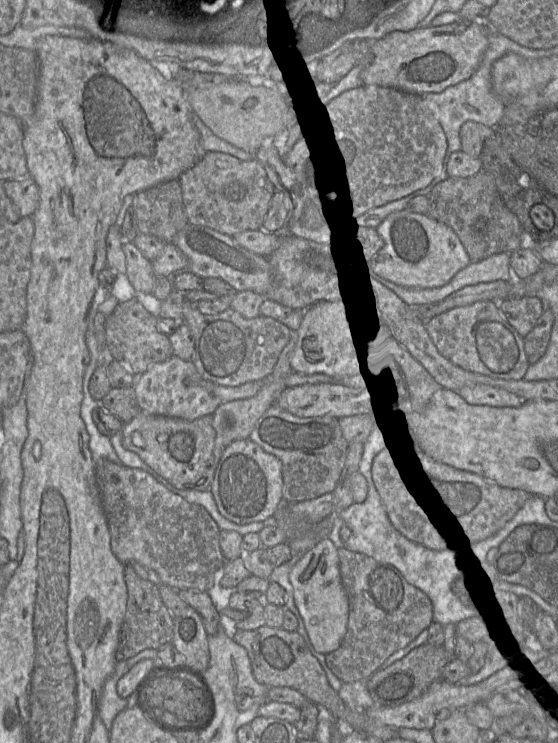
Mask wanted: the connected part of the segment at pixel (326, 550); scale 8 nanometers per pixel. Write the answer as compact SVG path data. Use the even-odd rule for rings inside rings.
M329 538L321 539L291 569L289 580L294 589L294 602L303 618L311 643L319 653L327 655L339 648L347 631L348 598L343 588L339 568L338 549Z

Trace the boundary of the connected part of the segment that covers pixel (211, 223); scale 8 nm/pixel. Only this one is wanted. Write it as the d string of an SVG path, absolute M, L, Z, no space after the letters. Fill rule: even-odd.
M222 152L203 153L178 181L188 223L229 236L246 230L260 230L275 192L258 160L241 161Z

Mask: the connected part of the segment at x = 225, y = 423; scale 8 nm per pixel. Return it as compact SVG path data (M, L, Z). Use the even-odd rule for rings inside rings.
M290 330L290 338L287 345L279 355L273 371L263 378L263 386L255 396L221 404L212 414L212 426L216 432L215 444L217 446L226 448L234 441L248 439L259 418L275 403L281 391L286 388L286 377L292 372L290 360L296 346L297 338L297 332Z

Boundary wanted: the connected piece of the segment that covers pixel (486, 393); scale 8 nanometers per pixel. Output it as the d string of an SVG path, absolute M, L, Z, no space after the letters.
M481 384L465 386L459 390L458 394L472 405L520 407L526 402L522 397L505 389Z

